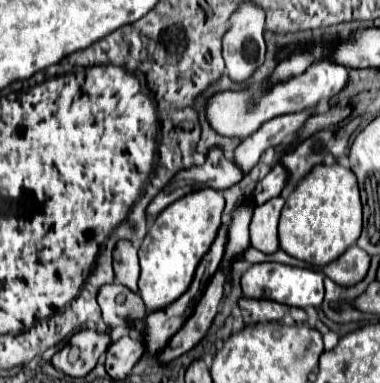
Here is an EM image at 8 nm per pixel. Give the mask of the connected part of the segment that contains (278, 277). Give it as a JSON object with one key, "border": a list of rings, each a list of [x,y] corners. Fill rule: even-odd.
{"border":[[[262,262],[262,264],[252,264],[244,276],[242,276],[242,294],[244,298],[266,298],[274,302],[282,302],[286,306],[314,306],[318,308],[324,298],[324,274],[318,274],[308,268],[298,268],[298,266],[288,266],[288,264],[278,264],[278,262]]]}

